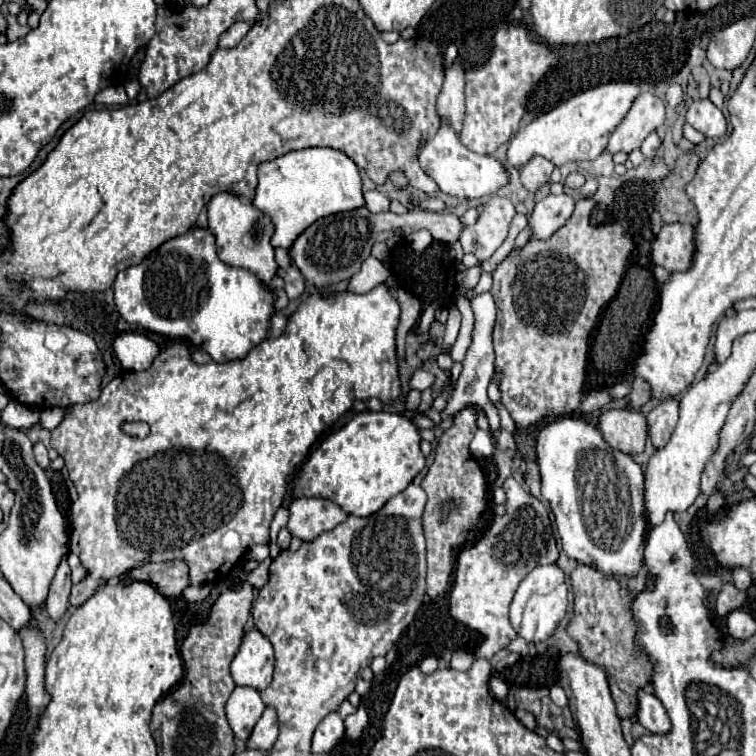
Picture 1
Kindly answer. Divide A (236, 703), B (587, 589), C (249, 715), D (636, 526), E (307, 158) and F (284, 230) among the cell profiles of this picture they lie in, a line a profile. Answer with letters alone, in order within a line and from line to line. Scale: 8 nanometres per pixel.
A C
B
D
E F

